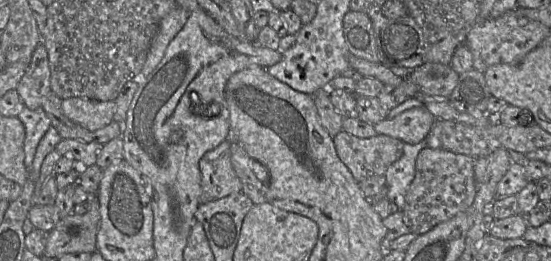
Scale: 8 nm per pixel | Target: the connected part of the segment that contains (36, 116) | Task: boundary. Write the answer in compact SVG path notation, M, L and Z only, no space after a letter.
M25 107L19 113L18 118L24 124L26 131L24 142L25 167L29 175L37 146L52 125L49 117L41 108L31 110Z

